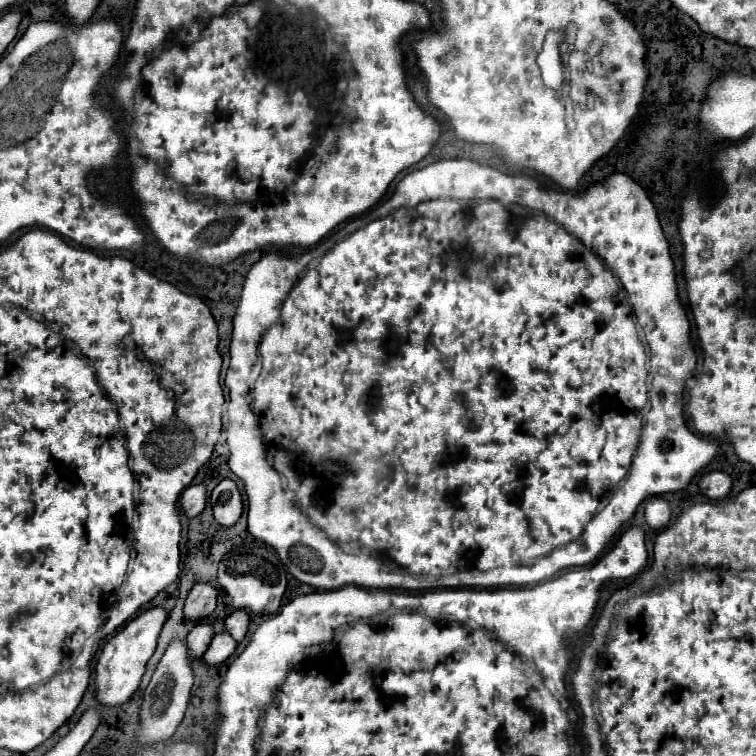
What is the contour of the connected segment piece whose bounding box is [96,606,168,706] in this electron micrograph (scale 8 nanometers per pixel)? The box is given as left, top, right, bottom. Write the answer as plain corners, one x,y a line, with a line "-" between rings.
152,606
144,612
140,612
132,622
126,624
122,632
118,632
114,638
106,642
102,648
102,654
96,664
96,700
106,706
120,706
130,700
130,696
138,690
138,684
144,676
146,662
156,650
156,638
162,630
164,620
168,618
168,612
164,608

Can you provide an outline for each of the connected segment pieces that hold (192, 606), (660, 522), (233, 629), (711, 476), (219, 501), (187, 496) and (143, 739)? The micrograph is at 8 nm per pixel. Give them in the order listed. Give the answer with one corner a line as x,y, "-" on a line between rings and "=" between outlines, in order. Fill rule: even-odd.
198,582
188,598
186,598
186,604
184,604
184,616
186,618
192,618
192,620
202,620
206,618
208,614
214,612
216,608
216,598
218,598
218,592
216,588
210,584
210,582
=
652,496
646,500
644,504
644,518
648,522
650,528
654,530
660,530
660,528
666,528
668,522
670,522
670,506
664,498
660,496
=
236,610
226,618
226,630
230,632
230,636
234,640
242,640
244,634
248,632
248,624
250,624
250,614
246,610
=
708,472
708,474
704,474
704,476
700,478
698,486
700,486
700,490
702,490
708,498
720,500
720,498
726,498
726,496
728,496
728,492
730,492
730,488
732,488
732,480
730,480
730,476
724,474
724,472
=
222,480
210,494
214,518
222,526
232,526
242,514
242,494
234,480
=
204,484
188,486
180,496
180,506
188,518
198,516
206,506
206,486
=
172,640
154,670
148,688
144,690
144,702
140,710
140,732
138,732
140,744
164,742
174,734
174,730
184,718
192,684
194,684
194,670
192,660
188,656
188,646
182,640

